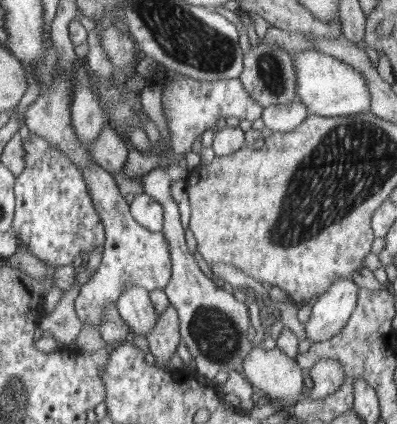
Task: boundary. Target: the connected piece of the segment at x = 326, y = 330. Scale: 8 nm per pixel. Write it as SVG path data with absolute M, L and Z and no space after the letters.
M350 278L334 282L326 292L313 300L305 332L311 343L331 340L341 334L357 306L360 288Z

